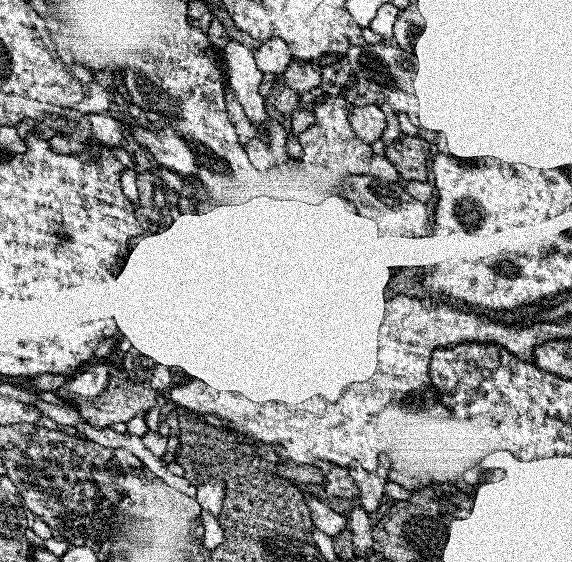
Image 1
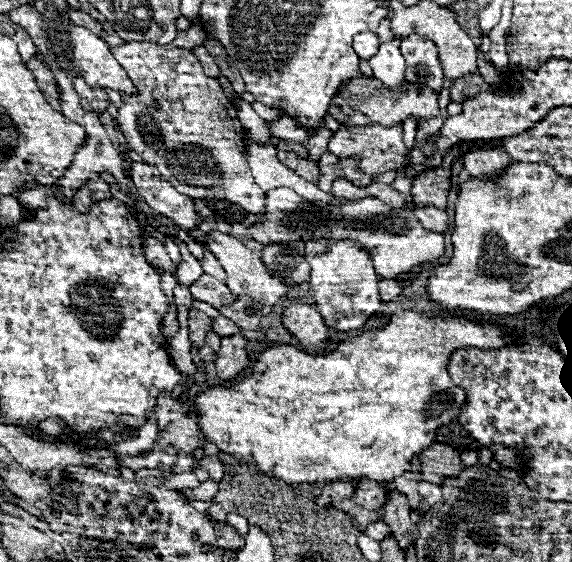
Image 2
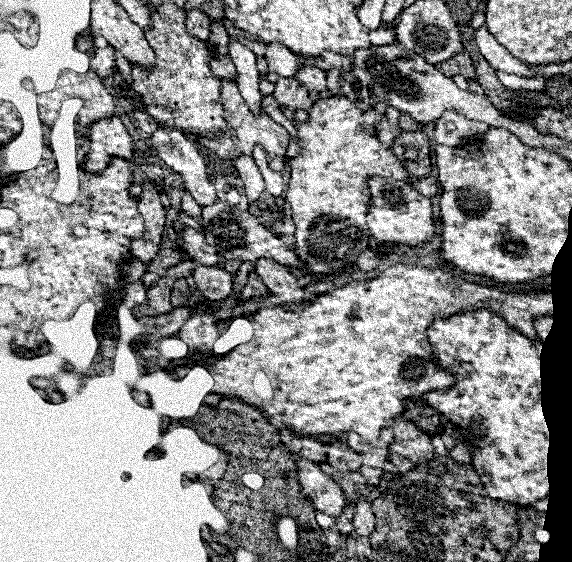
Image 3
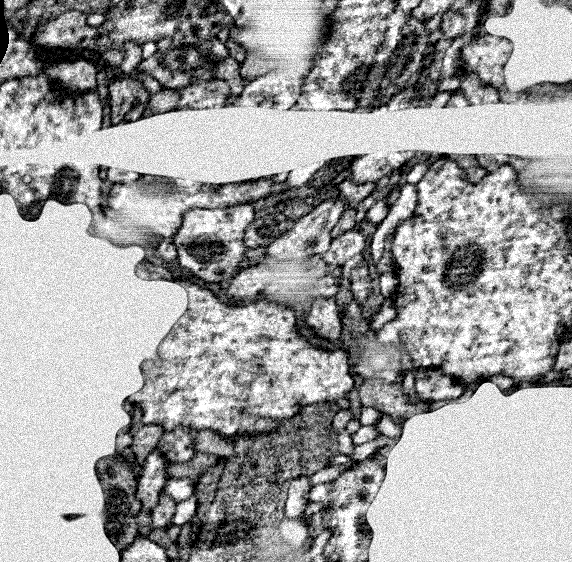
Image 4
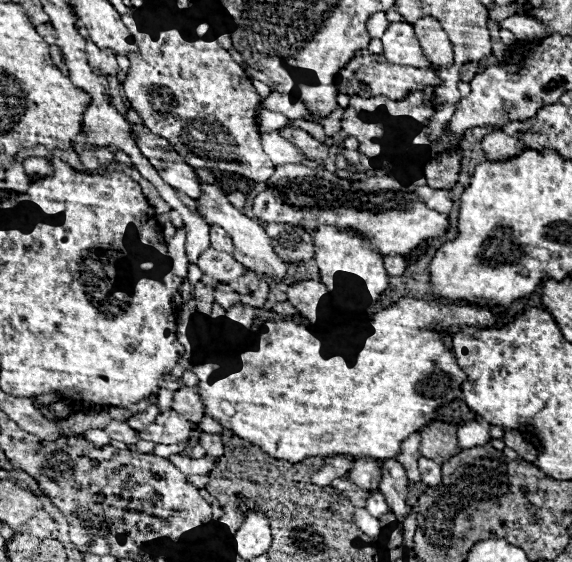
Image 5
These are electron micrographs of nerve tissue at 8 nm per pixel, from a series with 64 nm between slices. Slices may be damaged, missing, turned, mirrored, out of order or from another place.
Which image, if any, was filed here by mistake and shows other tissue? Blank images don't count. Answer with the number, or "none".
none

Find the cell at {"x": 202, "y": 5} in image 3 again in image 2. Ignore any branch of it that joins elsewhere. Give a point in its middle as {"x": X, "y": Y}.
{"x": 196, "y": 37}

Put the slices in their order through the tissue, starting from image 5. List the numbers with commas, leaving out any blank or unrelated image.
5, 2, 4, 1, 3

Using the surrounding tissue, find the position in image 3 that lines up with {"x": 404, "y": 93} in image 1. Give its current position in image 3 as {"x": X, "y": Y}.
{"x": 407, "y": 90}

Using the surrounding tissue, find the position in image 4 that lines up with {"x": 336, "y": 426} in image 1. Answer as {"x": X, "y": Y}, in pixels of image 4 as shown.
{"x": 182, "y": 381}

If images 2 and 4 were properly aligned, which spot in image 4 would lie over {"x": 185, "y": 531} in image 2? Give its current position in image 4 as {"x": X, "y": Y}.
{"x": 370, "y": 489}

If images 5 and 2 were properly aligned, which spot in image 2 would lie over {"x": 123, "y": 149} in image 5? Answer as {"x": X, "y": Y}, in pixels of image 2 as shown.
{"x": 113, "y": 177}

